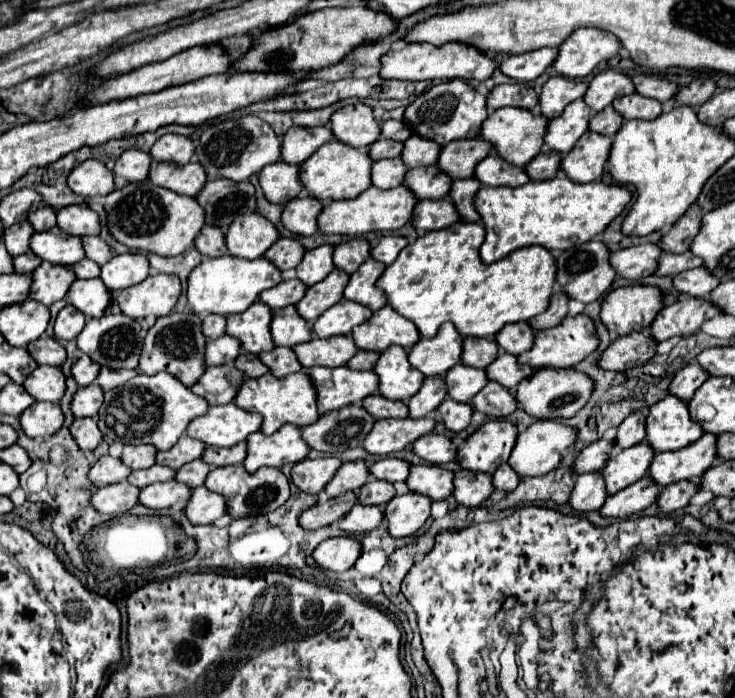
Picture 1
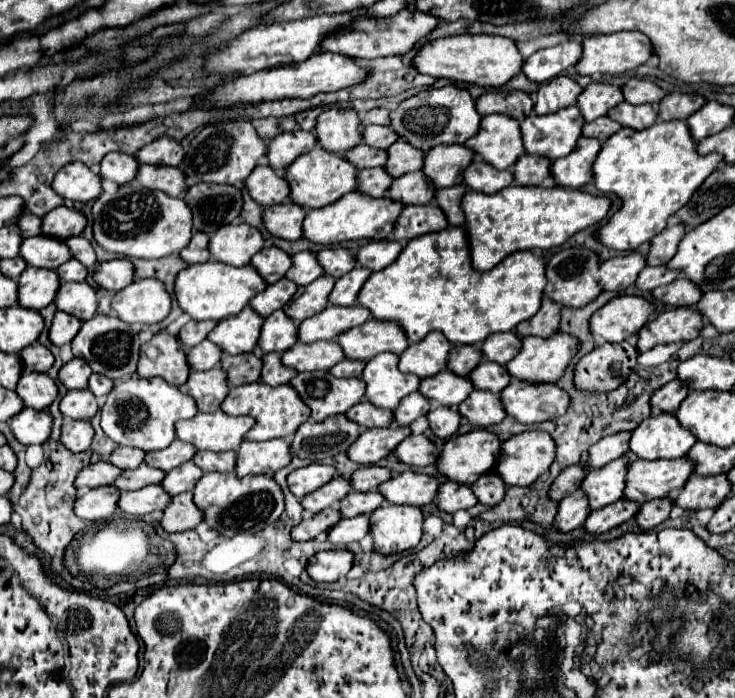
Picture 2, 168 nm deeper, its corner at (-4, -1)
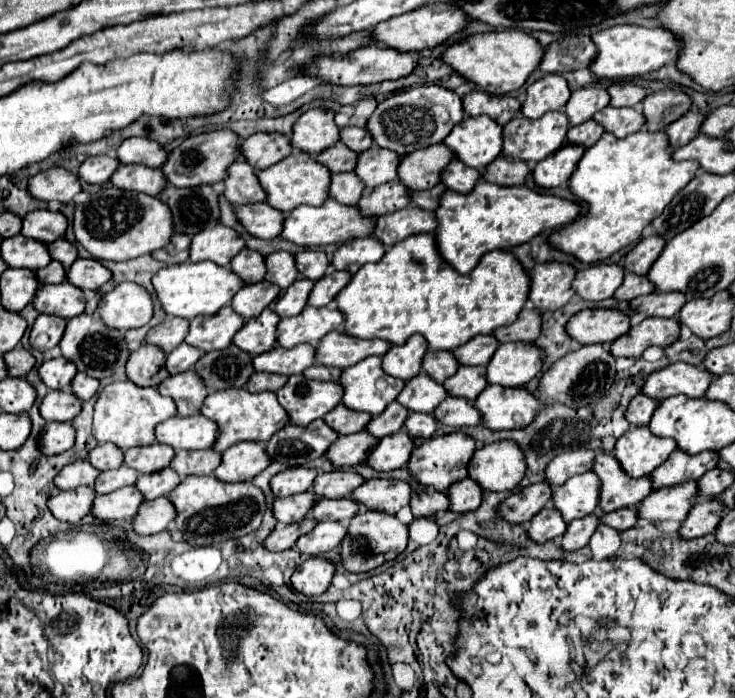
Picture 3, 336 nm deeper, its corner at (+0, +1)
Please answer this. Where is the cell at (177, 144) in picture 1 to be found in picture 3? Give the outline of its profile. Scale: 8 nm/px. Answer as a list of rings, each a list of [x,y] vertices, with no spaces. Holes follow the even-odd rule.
[[[126,138],[118,148],[120,164],[144,164],[152,168],[160,168],[168,154],[166,150],[148,138]]]

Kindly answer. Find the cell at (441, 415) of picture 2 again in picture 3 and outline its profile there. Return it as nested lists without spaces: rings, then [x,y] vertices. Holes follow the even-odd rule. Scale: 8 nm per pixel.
[[[410,412],[408,420],[404,422],[406,432],[414,438],[430,438],[436,432],[436,426],[438,426],[436,418],[424,412]]]

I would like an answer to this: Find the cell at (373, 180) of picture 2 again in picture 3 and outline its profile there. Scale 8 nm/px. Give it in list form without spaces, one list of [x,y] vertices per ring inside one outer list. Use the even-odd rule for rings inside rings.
[[[354,172],[344,174],[332,174],[332,186],[330,186],[330,198],[354,206],[364,192],[364,182]]]

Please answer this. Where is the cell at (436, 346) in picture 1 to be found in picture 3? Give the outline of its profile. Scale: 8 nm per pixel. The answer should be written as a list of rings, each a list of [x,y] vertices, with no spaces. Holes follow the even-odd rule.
[[[414,334],[408,338],[406,344],[402,346],[392,346],[382,362],[382,368],[386,374],[410,380],[422,370],[424,354],[428,352],[428,342],[422,334]]]

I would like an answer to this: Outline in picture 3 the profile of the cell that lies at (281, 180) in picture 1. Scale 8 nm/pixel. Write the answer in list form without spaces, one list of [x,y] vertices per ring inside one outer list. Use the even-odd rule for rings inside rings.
[[[236,160],[228,168],[228,176],[224,180],[224,196],[232,204],[252,204],[252,202],[264,202],[266,192],[258,182],[256,170],[246,160]]]

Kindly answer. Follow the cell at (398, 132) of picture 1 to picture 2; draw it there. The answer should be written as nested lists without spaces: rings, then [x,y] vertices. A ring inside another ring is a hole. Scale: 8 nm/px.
[[[364,126],[362,130],[362,142],[372,148],[388,148],[396,140],[398,136],[390,126]]]

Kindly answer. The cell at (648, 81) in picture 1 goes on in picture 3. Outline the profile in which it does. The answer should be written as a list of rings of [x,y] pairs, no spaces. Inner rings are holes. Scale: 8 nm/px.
[[[616,82],[608,88],[608,94],[610,94],[610,104],[612,106],[638,106],[646,96],[646,88],[634,84],[634,82]]]

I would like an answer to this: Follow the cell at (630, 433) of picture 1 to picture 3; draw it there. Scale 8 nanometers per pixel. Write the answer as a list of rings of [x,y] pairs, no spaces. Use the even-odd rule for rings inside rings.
[[[570,450],[566,454],[558,454],[558,458],[554,458],[548,464],[546,480],[552,486],[560,486],[568,478],[592,470],[592,462],[594,462],[594,458],[596,458],[598,452],[600,450]]]

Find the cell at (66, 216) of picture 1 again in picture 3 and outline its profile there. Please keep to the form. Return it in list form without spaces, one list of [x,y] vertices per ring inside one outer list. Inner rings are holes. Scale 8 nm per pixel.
[[[34,210],[32,214],[26,214],[22,222],[22,234],[26,238],[34,238],[46,244],[64,238],[66,228],[68,228],[66,216],[62,212],[52,210]]]

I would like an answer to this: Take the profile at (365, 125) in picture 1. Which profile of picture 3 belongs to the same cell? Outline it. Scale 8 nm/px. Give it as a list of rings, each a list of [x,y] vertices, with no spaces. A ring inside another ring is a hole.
[[[312,108],[304,112],[294,124],[292,146],[318,156],[340,142],[340,128],[336,126],[334,116],[336,112],[330,108]]]

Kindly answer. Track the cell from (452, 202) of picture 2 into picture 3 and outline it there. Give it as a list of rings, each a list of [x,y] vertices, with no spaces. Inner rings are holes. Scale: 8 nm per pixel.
[[[440,182],[440,184],[436,184],[432,190],[412,192],[412,200],[414,200],[420,208],[434,212],[434,210],[440,206],[440,196],[444,194],[444,190],[446,190],[446,186]]]

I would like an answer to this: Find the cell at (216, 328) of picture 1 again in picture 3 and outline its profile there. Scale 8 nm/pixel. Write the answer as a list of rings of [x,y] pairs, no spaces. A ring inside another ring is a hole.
[[[168,318],[166,322],[154,326],[148,332],[146,342],[160,346],[168,354],[168,352],[172,352],[174,348],[178,348],[184,342],[184,338],[188,334],[188,328],[190,328],[188,320],[184,320],[184,318]]]

